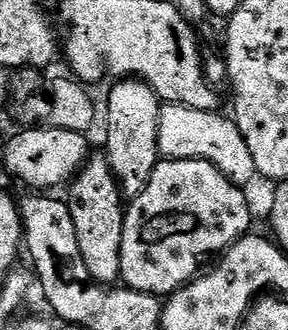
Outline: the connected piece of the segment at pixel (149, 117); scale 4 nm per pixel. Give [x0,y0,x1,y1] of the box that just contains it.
[105,77,161,200]

